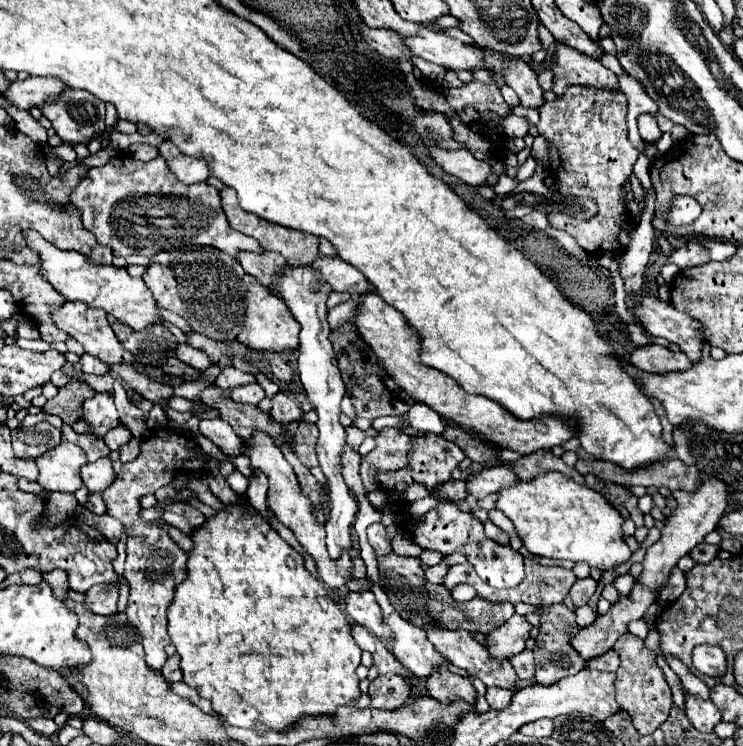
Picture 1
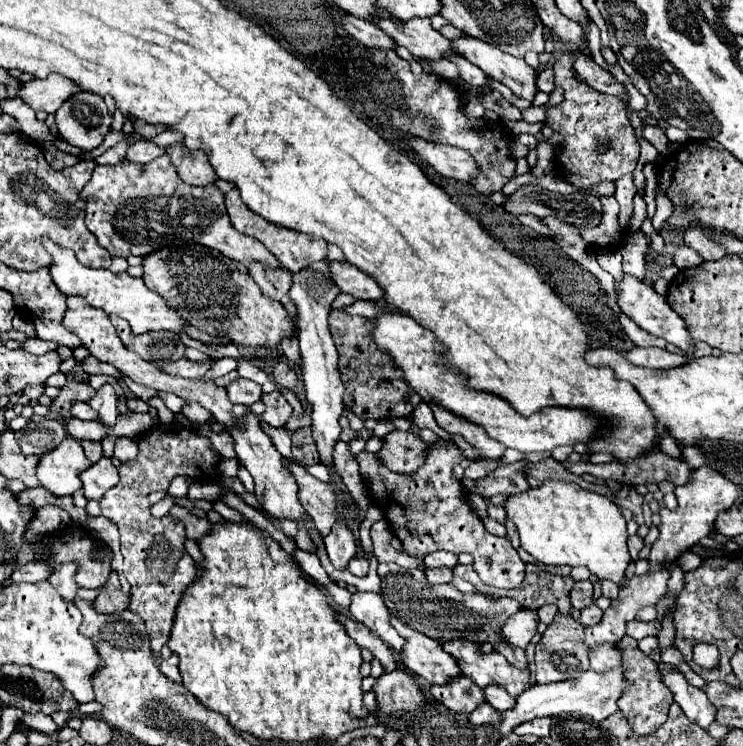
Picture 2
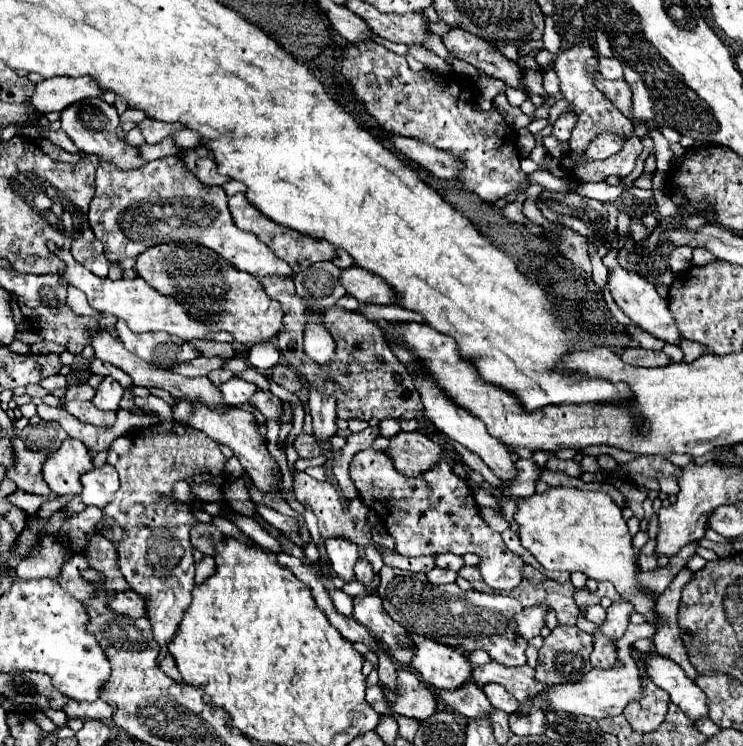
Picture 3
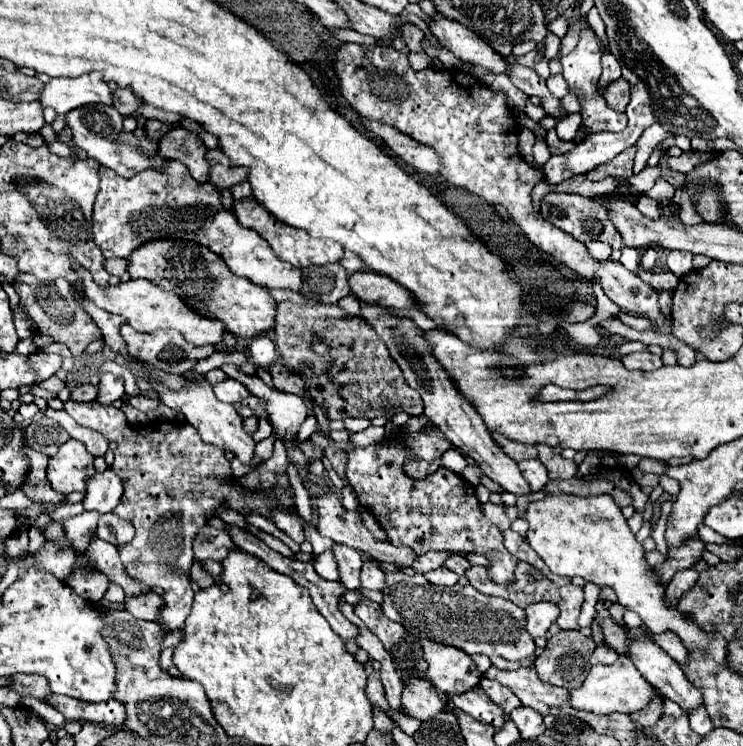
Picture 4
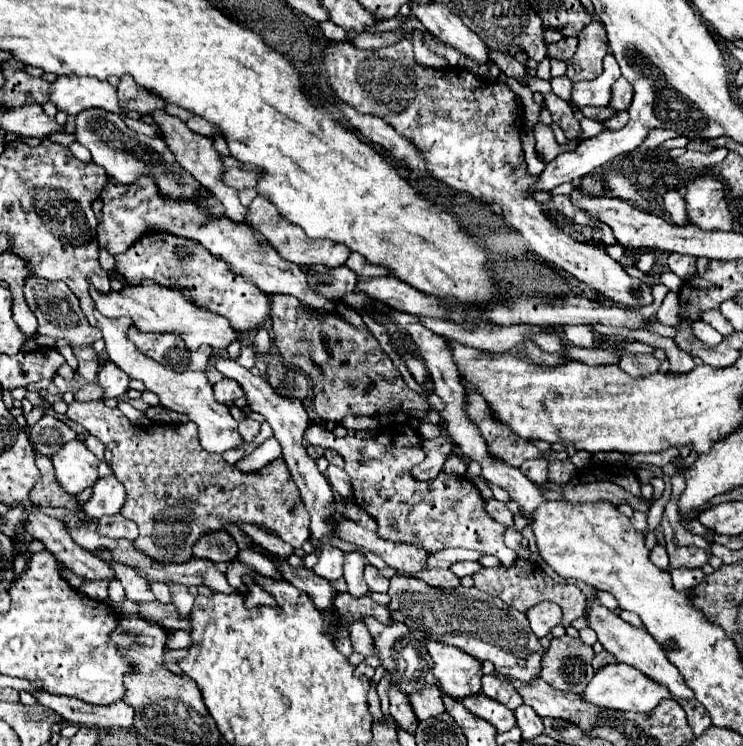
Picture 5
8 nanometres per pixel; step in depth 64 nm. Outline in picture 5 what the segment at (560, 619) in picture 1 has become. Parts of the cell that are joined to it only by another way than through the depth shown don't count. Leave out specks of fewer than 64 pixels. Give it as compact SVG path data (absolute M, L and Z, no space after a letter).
M568 634L560 638L552 638L550 648L542 658L540 678L544 678L550 686L566 692L582 692L592 678L592 646L584 644L578 638Z

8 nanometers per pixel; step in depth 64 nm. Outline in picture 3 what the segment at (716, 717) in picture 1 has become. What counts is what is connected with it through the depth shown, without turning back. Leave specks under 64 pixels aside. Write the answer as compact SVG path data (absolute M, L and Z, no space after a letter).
M652 654L652 656L646 656L646 668L654 684L664 688L670 694L670 700L676 706L680 706L680 710L688 718L700 720L708 716L706 694L684 674L684 670L676 662L666 660L658 654Z

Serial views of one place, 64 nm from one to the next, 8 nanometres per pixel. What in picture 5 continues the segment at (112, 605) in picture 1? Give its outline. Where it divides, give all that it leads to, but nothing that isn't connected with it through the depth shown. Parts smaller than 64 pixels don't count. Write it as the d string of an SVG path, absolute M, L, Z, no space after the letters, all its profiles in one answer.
M136 602L138 604L138 614L144 620L152 620L168 630L186 630L188 632L188 618L186 620L176 620L176 616L172 616L172 612L176 612L176 608L172 608L172 604L164 604L164 602Z

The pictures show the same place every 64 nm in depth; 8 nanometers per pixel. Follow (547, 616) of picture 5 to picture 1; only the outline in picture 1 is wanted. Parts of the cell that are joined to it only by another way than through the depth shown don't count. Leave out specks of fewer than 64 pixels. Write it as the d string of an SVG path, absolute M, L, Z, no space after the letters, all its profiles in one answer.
M514 614L506 624L492 630L490 634L486 634L484 648L488 650L488 654L492 658L508 660L526 648L524 642L530 636L530 628L532 626L530 626L530 622L526 622L524 616Z

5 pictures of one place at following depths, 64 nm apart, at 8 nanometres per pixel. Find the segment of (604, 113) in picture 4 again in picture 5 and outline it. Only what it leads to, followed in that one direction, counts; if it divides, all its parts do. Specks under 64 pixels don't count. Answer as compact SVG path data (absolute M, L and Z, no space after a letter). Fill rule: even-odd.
M590 22L578 34L578 50L566 62L566 76L572 82L594 80L602 74L602 58L608 52L608 38L604 36L602 22ZM616 112L612 118L602 120L602 124L606 126L606 130L622 130L628 122L628 112Z

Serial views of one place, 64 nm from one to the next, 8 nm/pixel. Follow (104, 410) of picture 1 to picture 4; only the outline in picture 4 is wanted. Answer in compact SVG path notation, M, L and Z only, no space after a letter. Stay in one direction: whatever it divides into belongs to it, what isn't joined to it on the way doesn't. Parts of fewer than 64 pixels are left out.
M100 374L96 402L102 406L112 406L112 402L120 400L122 396L124 396L122 378L116 378L114 374Z

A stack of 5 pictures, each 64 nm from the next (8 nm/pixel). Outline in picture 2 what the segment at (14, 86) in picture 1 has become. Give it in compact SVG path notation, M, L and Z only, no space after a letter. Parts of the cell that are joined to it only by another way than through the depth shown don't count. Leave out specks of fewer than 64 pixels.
M48 76L44 80L30 80L20 84L18 88L18 98L22 98L30 108L34 110L44 110L44 112L56 112L56 108L60 108L60 104L72 96L80 92L80 88L76 88L76 84L72 84L70 80L64 80L64 76Z

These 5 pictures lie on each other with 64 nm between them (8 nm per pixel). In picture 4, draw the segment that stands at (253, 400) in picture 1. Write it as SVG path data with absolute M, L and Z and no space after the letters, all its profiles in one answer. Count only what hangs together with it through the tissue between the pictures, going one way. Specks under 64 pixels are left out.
M226 378L224 382L218 382L214 386L214 392L216 392L216 398L220 402L228 402L228 404L238 404L244 398L250 396L248 388L244 384L238 384L238 380L232 380L232 378Z

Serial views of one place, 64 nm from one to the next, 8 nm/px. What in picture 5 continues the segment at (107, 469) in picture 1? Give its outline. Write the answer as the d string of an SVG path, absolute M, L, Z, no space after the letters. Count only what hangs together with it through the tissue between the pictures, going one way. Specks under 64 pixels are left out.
M104 476L104 478L98 478L96 484L92 486L92 496L82 506L82 510L90 518L98 520L104 514L118 514L124 500L126 500L126 492L124 492L124 486L116 480L116 476Z

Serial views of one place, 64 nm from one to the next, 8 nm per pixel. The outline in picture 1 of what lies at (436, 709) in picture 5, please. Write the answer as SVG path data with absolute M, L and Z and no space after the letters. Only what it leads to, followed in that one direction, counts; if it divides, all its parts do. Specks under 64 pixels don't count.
M382 674L370 682L368 694L372 708L392 710L408 702L410 688L404 686L404 680L400 680L398 674Z

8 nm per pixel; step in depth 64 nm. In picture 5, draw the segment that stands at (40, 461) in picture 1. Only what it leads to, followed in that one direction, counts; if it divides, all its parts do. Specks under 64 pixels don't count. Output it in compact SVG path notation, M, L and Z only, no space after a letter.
M80 440L66 442L52 458L56 482L68 494L82 492L98 480L98 458Z

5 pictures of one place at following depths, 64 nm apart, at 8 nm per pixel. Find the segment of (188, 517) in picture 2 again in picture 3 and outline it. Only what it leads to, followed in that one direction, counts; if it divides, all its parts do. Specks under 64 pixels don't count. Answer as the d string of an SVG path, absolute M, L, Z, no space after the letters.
M196 522L194 528L190 528L190 540L192 546L196 550L200 550L202 554L212 554L212 544L216 540L220 540L222 532L214 526L214 524L206 524L206 522Z

